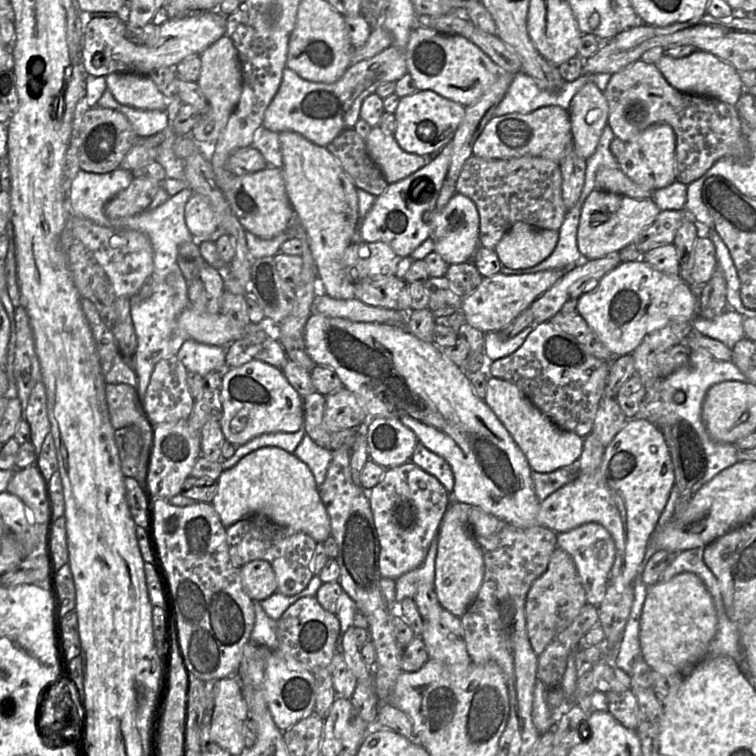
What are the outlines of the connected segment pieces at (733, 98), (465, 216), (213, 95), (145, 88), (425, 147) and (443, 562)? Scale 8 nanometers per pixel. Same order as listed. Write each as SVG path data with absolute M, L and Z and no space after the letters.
M695 51L684 58L663 55L656 63L666 81L676 90L688 95L704 96L735 106L743 93L738 71L730 64L705 51Z
M455 192L442 210L434 210L429 215L429 227L429 238L434 244L433 251L437 252L447 264L472 261L479 247L479 214L470 198Z
M224 35L200 54L201 72L198 84L209 102L209 109L191 131L196 141L215 145L235 110L243 89L243 75L238 51L229 36Z
M111 73L106 76L107 88L115 99L137 109L166 110L168 99L149 75Z
M417 90L400 98L394 112L393 136L399 146L408 153L430 157L452 142L454 134L465 116L465 107L442 97L432 90Z
M453 500L448 506L438 530L438 547L435 558L433 587L440 605L458 618L463 616L476 598L484 577L483 554L468 524L468 512L471 507L474 506Z

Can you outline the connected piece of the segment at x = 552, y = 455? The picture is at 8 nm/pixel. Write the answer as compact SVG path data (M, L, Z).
M489 377L484 401L521 449L532 471L550 473L570 467L580 458L583 438L556 426L515 384L500 378Z

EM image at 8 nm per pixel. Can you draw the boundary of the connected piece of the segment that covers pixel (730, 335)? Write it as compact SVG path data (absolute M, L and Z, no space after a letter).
M728 307L717 317L707 319L697 314L692 321L693 330L717 339L733 350L735 344L746 337L743 328L744 316Z

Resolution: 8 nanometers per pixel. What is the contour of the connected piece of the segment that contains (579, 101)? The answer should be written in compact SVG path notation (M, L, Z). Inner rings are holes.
M587 82L573 97L569 115L574 148L587 160L596 151L604 128L608 125L608 102L594 82Z

